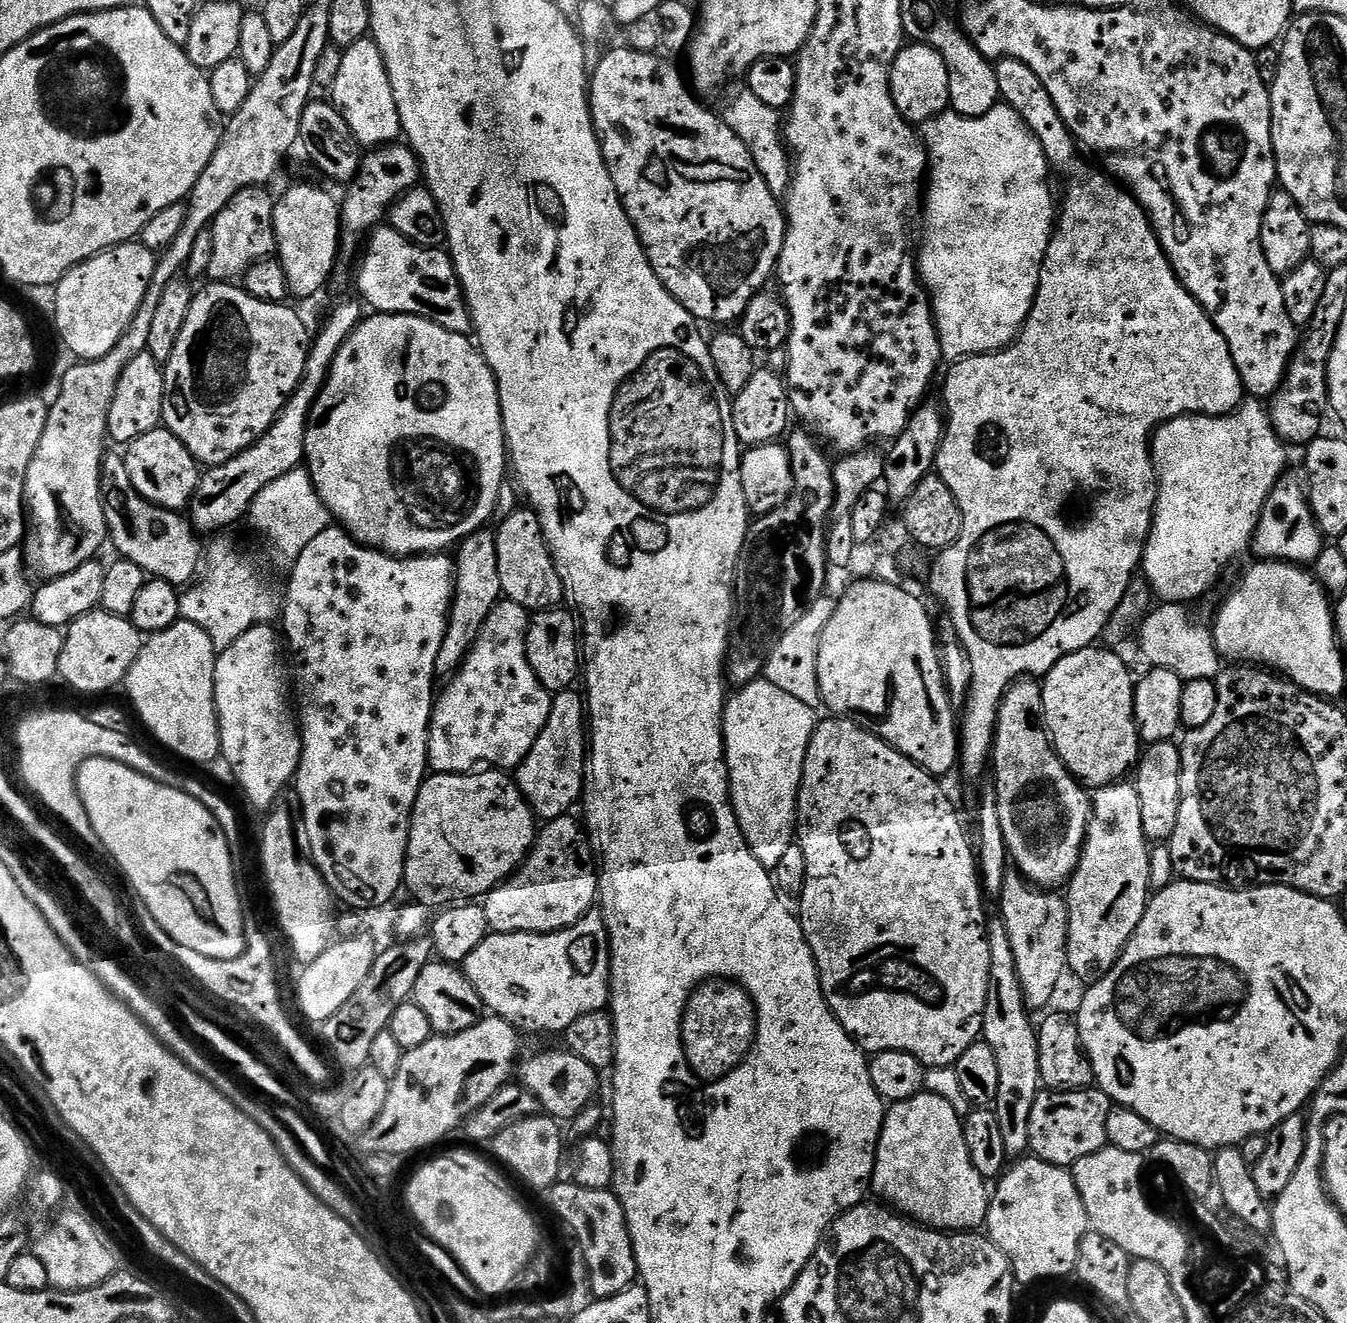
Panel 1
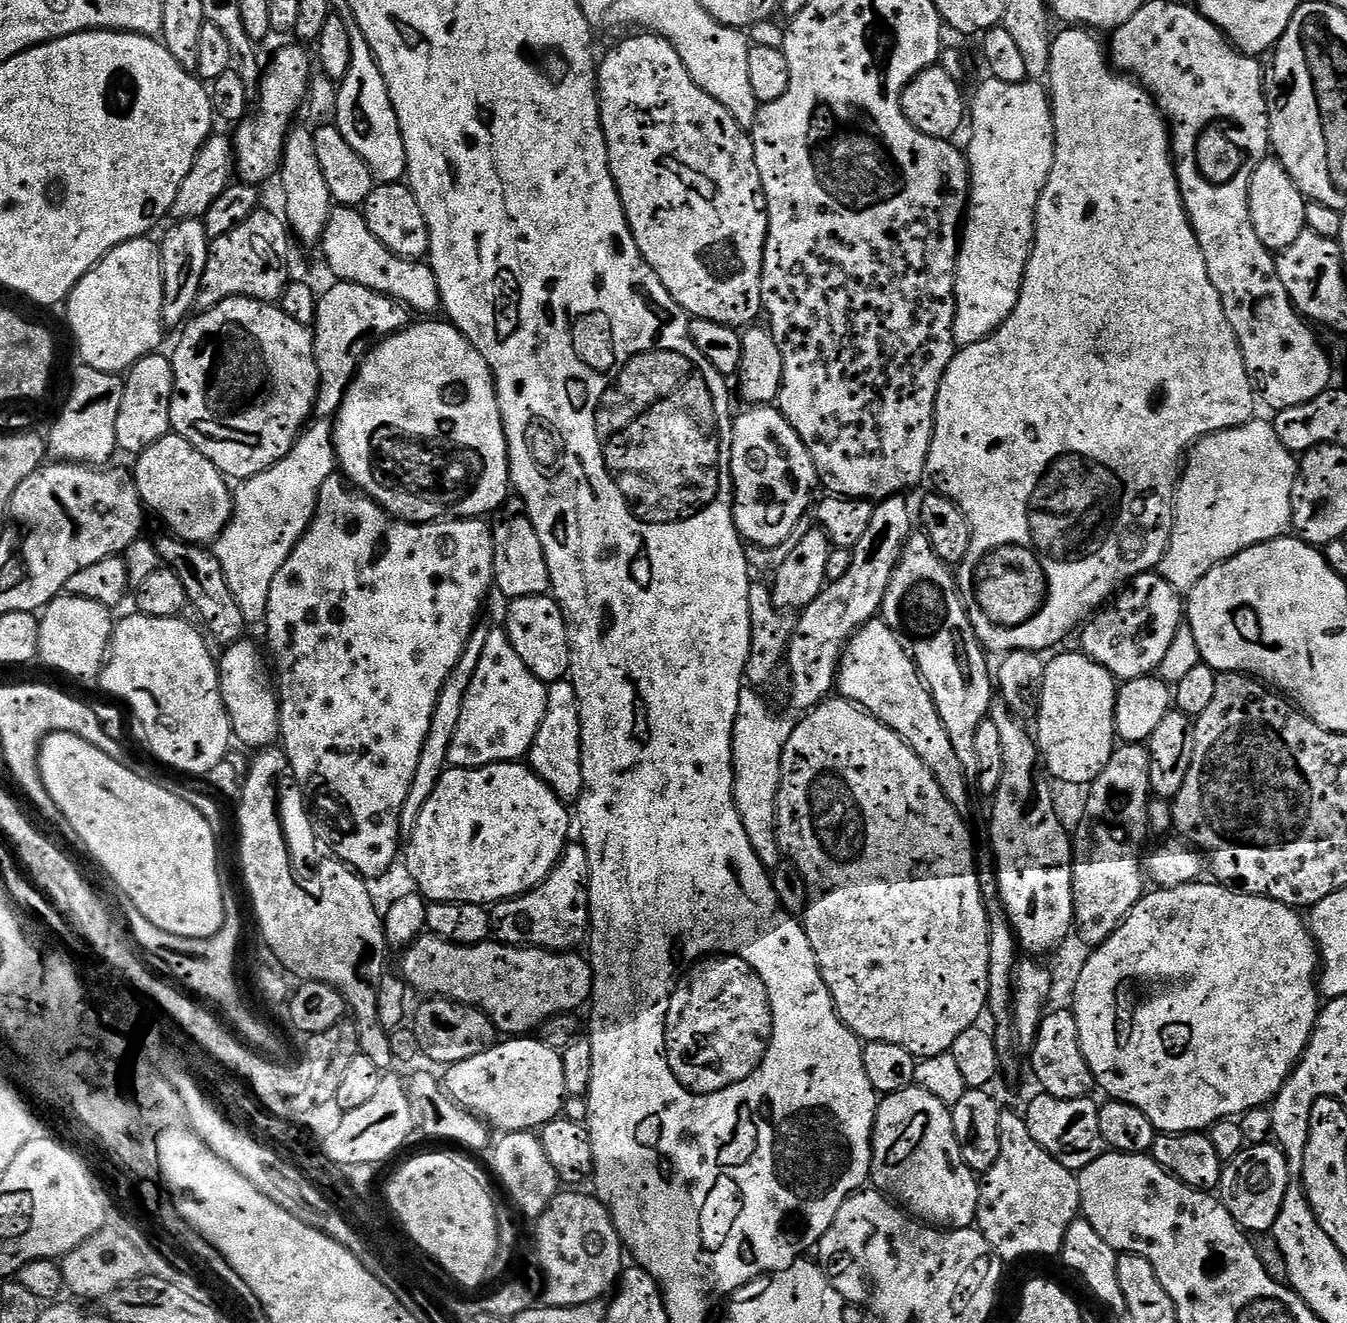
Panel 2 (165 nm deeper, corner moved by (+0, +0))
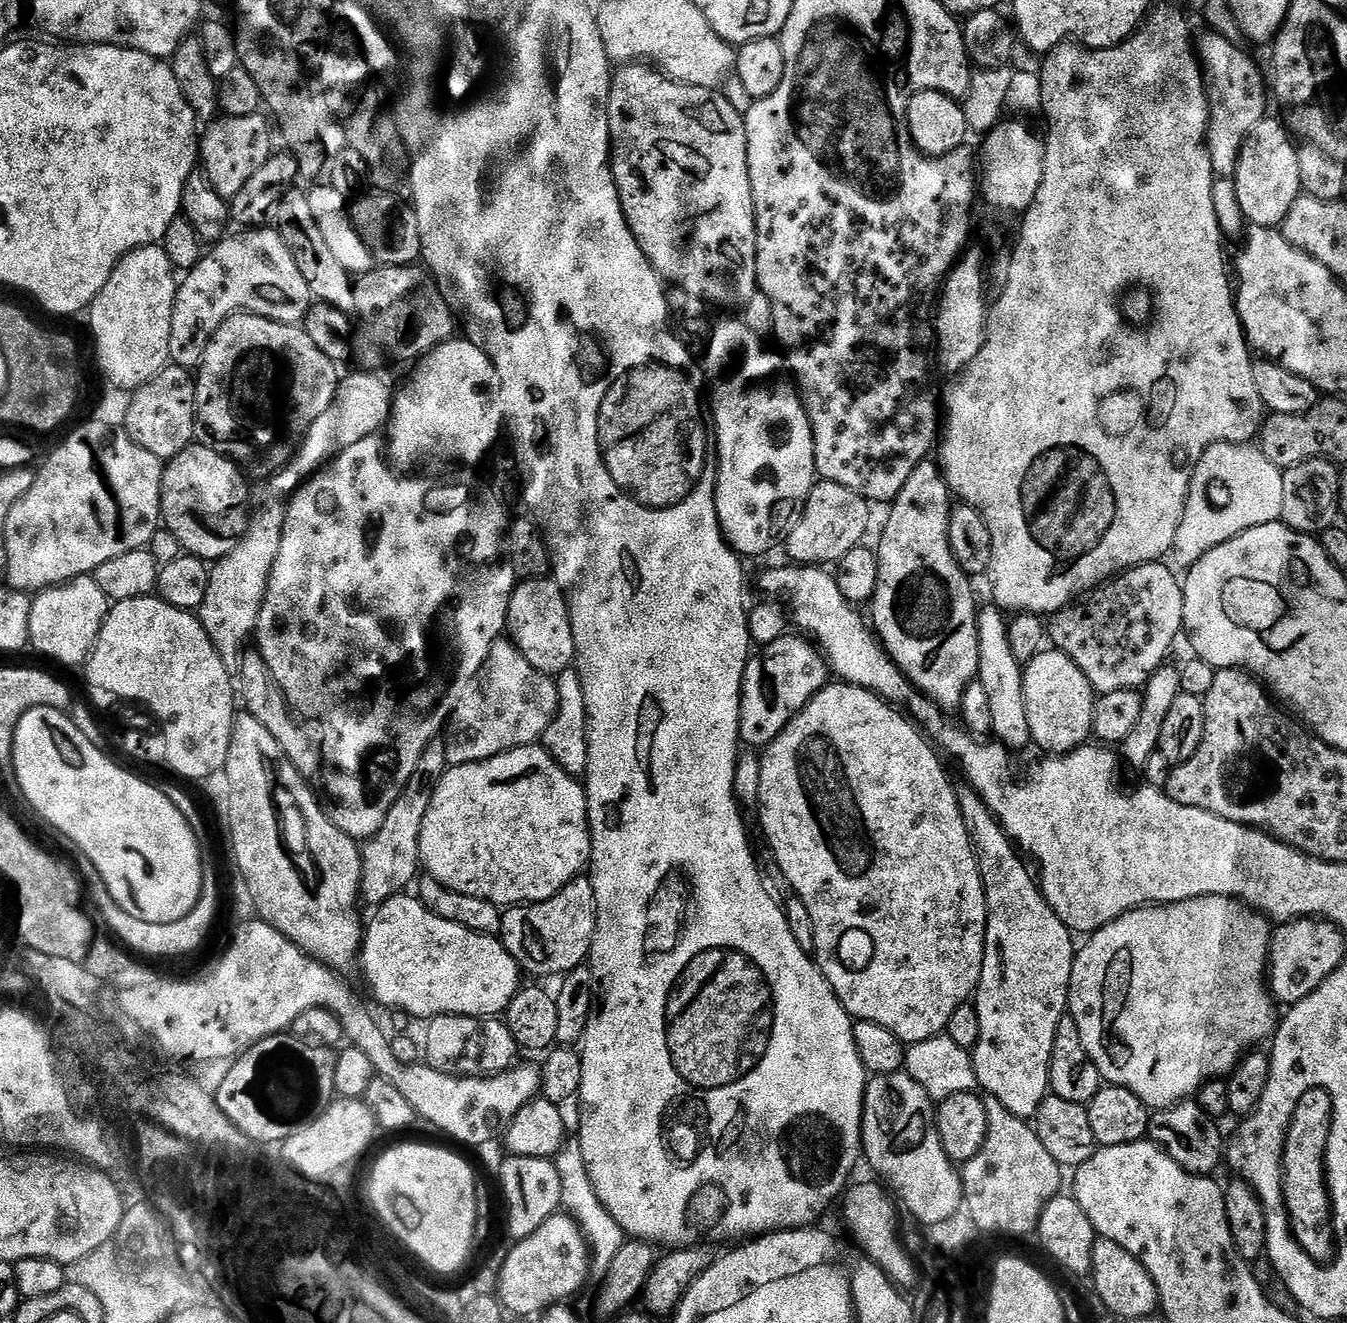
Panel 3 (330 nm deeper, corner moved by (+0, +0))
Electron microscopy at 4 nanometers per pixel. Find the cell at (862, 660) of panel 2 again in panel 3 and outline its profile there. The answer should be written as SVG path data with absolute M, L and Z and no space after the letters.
M970 786L956 788L958 810L966 822L966 830L976 849L976 861L984 883L988 907L988 929L984 947L984 965L980 987L974 997L978 1022L982 1022L980 1041L971 1053L973 1070L981 1089L988 1091L991 1099L1002 1102L1010 1114L1021 1118L1035 1117L1040 1103L1050 1094L1050 1058L1054 1050L1054 1034L1058 1034L1058 1022L1068 1012L1068 995L1072 981L1072 967L1076 961L1077 945L1072 945L1074 934L1064 925L1062 918L1054 914L1045 898L1037 877L1028 873L1017 845L1005 832L990 806Z

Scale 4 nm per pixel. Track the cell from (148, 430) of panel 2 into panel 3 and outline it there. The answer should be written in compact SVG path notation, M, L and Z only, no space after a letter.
M169 363L167 368L162 369L155 378L150 382L146 382L142 387L136 389L131 393L132 401L130 402L129 414L126 416L126 422L123 426L125 432L130 434L130 438L138 446L142 446L142 450L150 450L150 454L154 454L160 459L161 462L167 462L173 460L178 454L182 454L182 450L186 450L191 446L198 436L198 429L196 427L196 378L195 375L187 368L180 368L174 363Z

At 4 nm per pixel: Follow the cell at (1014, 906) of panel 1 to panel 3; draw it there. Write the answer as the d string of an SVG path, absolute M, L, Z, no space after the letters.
M989 606L989 608L981 607L977 611L976 625L978 626L978 658L980 659L978 682L990 698L991 718L994 722L992 736L1013 753L1020 752L1023 748L1031 749L1033 743L1030 734L1030 718L1026 718L1024 668L1010 650L1009 621L1001 609Z

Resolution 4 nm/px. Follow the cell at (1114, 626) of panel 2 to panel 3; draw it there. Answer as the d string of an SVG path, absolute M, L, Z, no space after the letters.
M1164 562L1140 564L1137 568L1121 572L1095 589L1083 602L1073 603L1051 617L1051 643L1075 662L1097 693L1143 689L1149 678L1159 668L1165 667L1167 660L1164 659L1171 654L1176 639L1179 636L1181 639L1184 632L1184 585L1181 577L1176 577L1166 565Z

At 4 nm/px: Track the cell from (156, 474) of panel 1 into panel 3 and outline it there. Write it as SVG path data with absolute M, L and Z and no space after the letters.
M194 442L164 464L160 499L162 524L178 538L187 555L198 556L205 562L221 560L246 534L250 519L248 480L240 471L237 461L207 448L202 442Z

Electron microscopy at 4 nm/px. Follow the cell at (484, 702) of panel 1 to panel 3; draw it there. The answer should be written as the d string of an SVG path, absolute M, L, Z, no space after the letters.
M511 639L496 640L484 669L480 671L478 686L460 699L459 706L452 714L446 732L449 765L473 764L537 743L556 716L557 706L558 694L553 677L534 670Z

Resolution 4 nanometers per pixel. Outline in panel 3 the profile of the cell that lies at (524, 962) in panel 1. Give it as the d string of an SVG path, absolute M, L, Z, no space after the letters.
M401 894L392 896L385 904L379 905L375 909L376 917L366 924L366 933L362 945L362 968L368 974L368 984L376 994L376 1000L380 1004L385 1004L388 1008L397 1008L400 1012L409 1012L412 1016L421 1016L424 1022L432 1019L433 1016L479 1016L481 1018L496 1018L501 1015L512 1003L514 997L522 988L520 976L522 969L517 964L516 959L504 949L503 939L494 936L483 936L481 932L466 930L466 926L458 926L458 922L446 922L446 918L438 918L428 907L422 903L415 895Z

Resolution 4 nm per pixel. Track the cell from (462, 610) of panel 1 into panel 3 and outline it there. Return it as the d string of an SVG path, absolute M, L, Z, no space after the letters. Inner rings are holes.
M437 738L426 746L410 782L404 787L403 794L394 802L390 814L379 835L367 843L364 852L364 872L362 871L362 896L372 906L385 904L392 896L399 896L408 883L417 879L421 871L420 835L422 821L426 819L426 810L430 810L430 798L438 782L448 771L448 746L443 739ZM417 871L417 872L416 872Z

